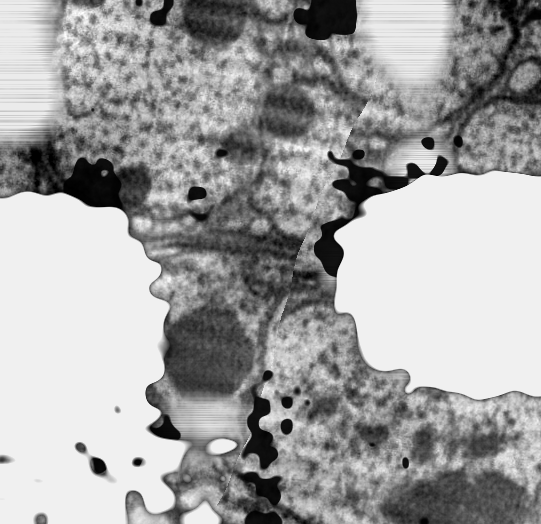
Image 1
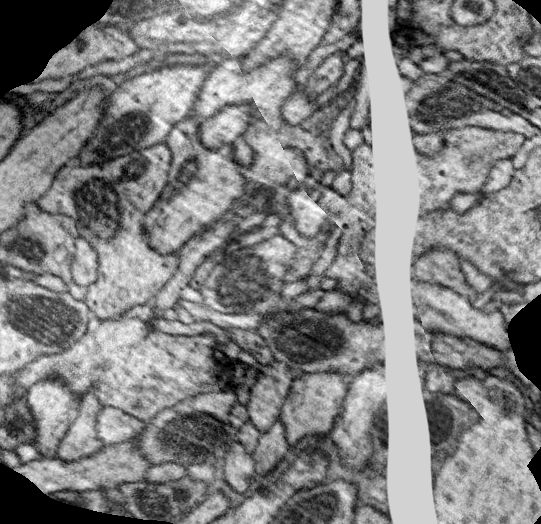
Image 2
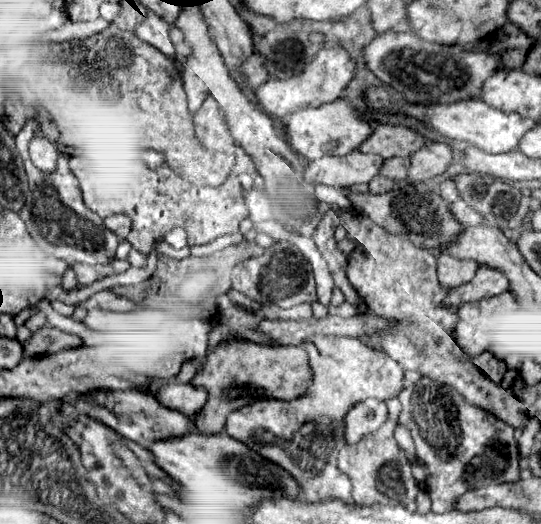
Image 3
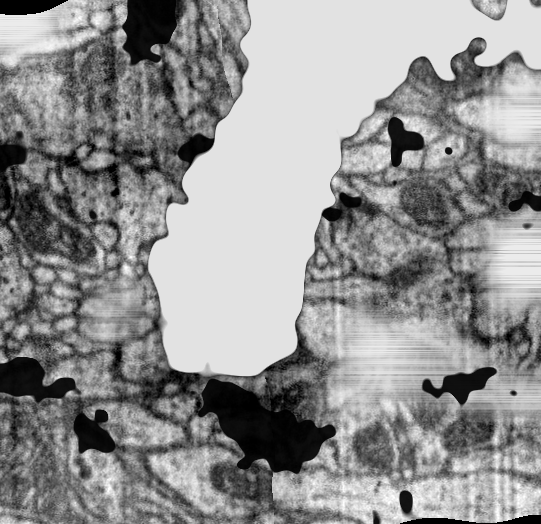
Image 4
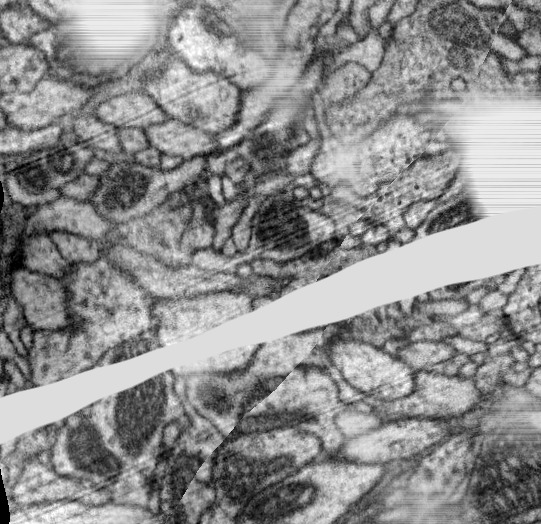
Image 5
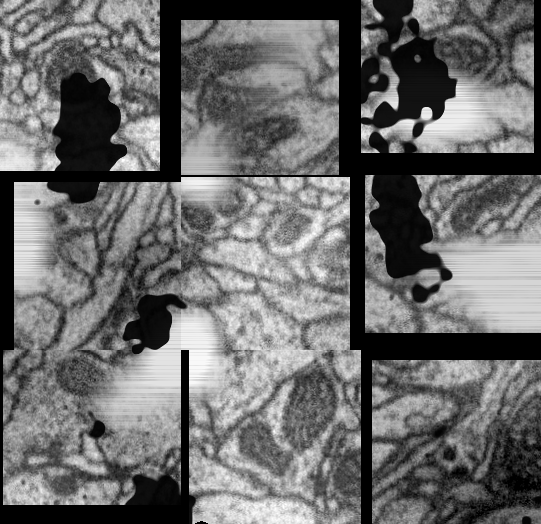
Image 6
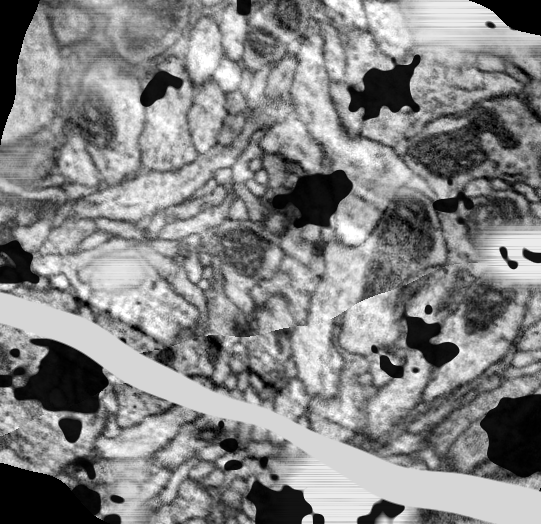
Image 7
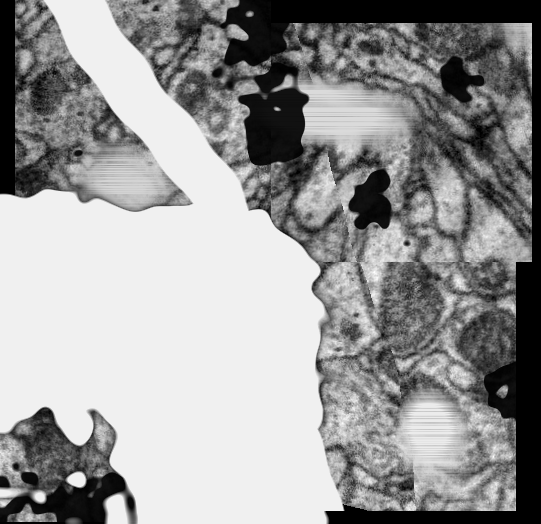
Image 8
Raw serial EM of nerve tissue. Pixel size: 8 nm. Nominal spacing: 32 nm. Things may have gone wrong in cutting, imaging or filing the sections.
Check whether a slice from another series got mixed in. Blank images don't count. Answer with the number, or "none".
1

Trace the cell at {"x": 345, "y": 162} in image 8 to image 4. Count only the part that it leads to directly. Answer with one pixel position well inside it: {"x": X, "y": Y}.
{"x": 117, "y": 332}

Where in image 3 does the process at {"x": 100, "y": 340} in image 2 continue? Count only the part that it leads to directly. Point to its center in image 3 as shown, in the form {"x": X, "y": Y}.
{"x": 433, "y": 334}

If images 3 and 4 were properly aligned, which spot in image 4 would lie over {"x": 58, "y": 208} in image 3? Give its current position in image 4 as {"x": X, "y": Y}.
{"x": 46, "y": 216}

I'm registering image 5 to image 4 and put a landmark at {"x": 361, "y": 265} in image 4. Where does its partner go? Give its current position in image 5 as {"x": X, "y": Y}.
{"x": 188, "y": 259}

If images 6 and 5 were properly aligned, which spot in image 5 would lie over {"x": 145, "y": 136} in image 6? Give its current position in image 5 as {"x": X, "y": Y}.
{"x": 340, "y": 358}

